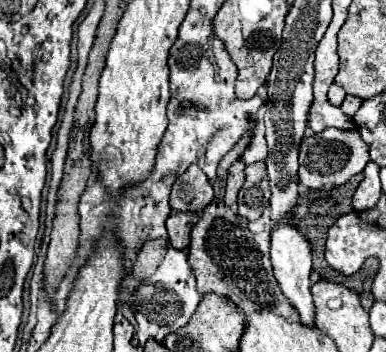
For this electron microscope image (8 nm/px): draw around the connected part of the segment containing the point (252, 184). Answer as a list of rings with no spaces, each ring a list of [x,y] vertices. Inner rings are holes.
[[[254,162],[246,166],[246,182],[238,194],[238,214],[248,220],[260,218],[270,202],[270,184],[264,162]]]

